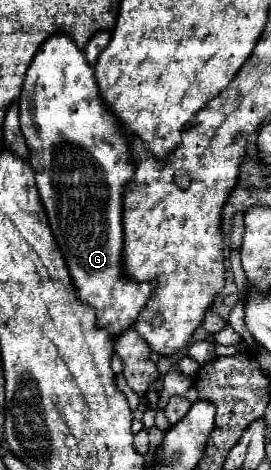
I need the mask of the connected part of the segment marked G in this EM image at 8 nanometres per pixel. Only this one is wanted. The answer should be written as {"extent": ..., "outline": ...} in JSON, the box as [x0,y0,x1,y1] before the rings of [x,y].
{"extent":[18,32,154,336],"outline":[[[62,32],[52,34],[38,48],[28,66],[18,106],[36,186],[78,296],[96,308],[100,326],[118,336],[132,326],[154,288],[152,282],[126,280],[120,272],[122,190],[134,172],[128,160],[128,138],[100,100],[94,68]]]}

